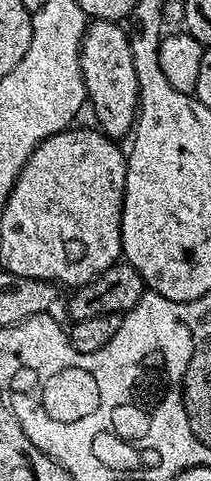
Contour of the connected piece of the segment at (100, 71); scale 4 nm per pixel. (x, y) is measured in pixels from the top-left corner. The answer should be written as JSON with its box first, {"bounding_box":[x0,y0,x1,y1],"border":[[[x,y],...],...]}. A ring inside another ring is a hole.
{"bounding_box":[81,19,139,141],"border":[[[93,19],[86,26],[85,36],[81,38],[81,76],[85,82],[85,93],[88,106],[93,106],[93,115],[97,118],[96,126],[102,135],[113,141],[121,141],[134,130],[139,100],[137,82],[135,81],[135,61],[131,57],[131,45],[126,28],[120,22],[107,19]]]}

